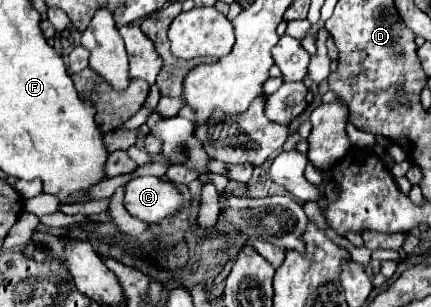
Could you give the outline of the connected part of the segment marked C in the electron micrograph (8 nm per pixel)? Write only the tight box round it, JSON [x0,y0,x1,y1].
[123,177,183,223]

